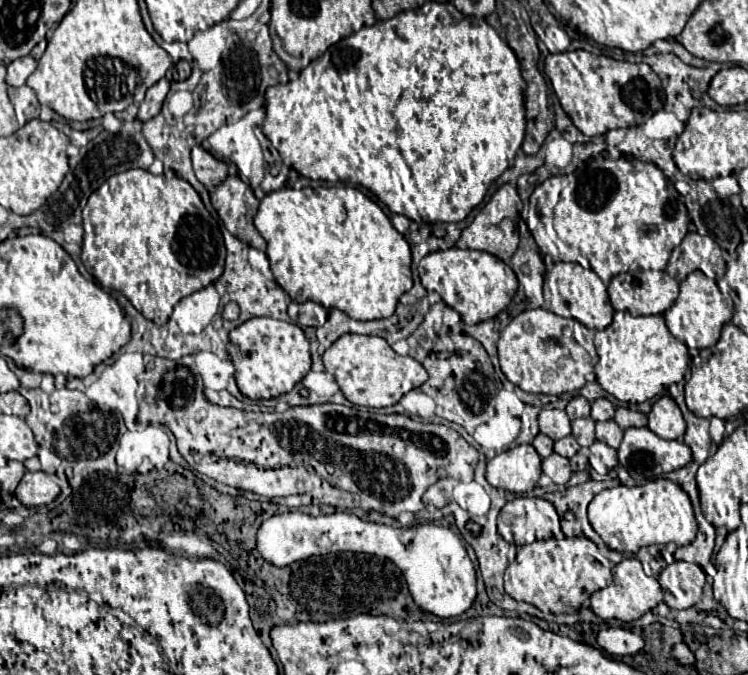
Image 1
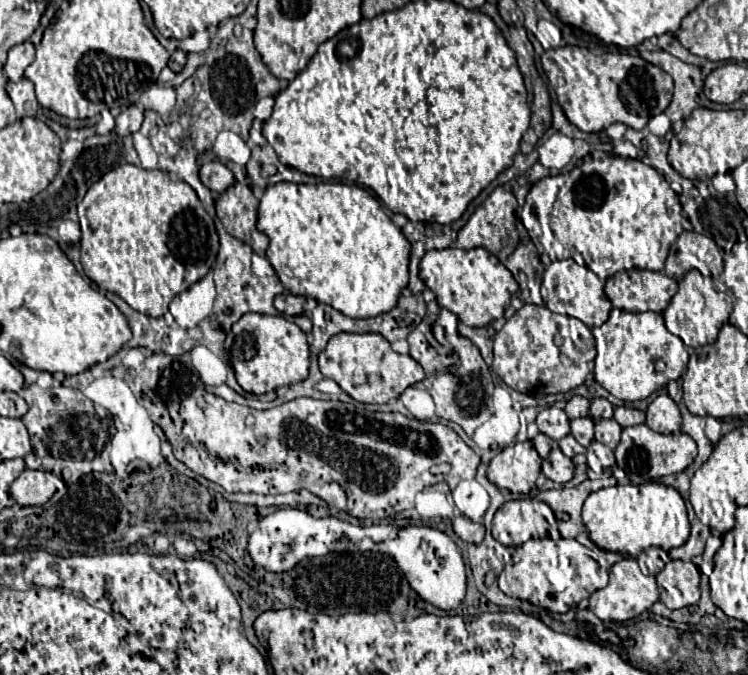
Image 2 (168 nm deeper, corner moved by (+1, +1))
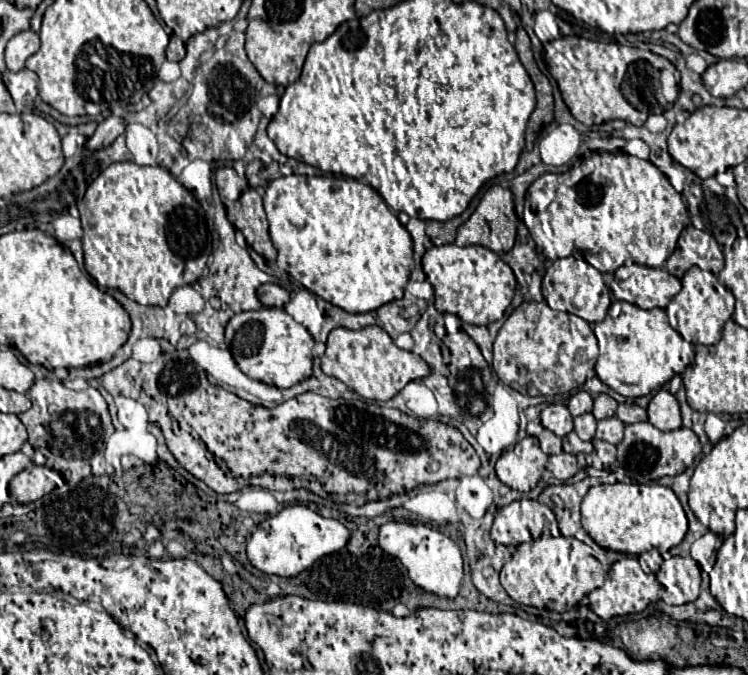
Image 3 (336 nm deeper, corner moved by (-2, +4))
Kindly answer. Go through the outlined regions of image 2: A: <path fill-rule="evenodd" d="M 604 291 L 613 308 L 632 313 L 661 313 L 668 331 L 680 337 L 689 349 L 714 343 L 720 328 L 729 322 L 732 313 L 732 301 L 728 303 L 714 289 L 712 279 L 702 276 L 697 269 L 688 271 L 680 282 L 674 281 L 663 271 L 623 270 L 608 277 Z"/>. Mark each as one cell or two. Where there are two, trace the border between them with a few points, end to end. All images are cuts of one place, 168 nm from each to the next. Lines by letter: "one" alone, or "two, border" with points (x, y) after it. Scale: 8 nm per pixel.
A: two, border (679, 282), (676, 292), (661, 314)

